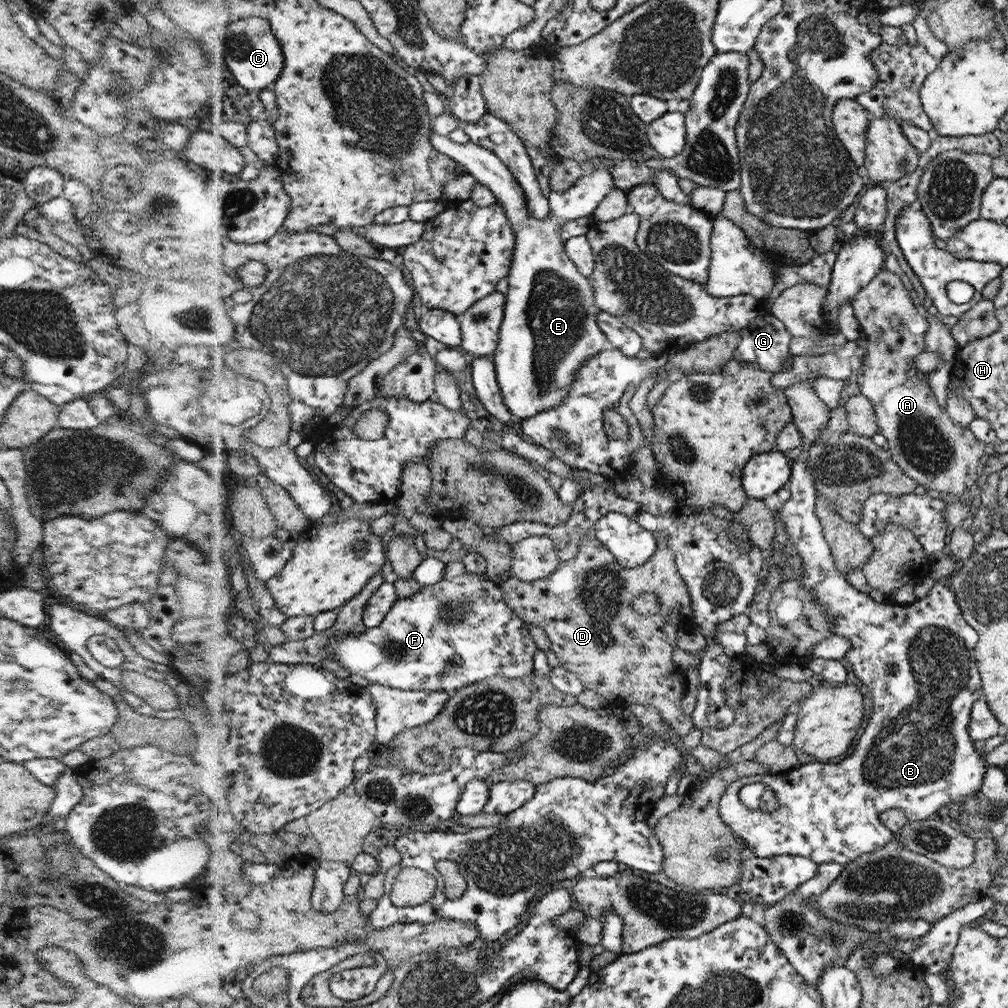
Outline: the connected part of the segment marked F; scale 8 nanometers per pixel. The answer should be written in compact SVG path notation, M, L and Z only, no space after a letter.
M461 559L451 562L446 569L446 580L442 580L440 584L424 585L423 589L414 596L399 599L391 614L387 616L387 619L379 627L367 627L367 631L360 636L339 634L339 636L332 637L330 639L330 647L333 653L329 657L341 662L348 672L360 674L373 681L372 684L383 684L384 686L393 686L402 690L431 690L432 692L446 690L456 692L459 688L485 682L490 678L522 679L524 676L530 675L534 672L535 652L539 649L528 631L529 623L519 617L516 611L510 607L510 603L506 600L506 593L500 584L487 580L485 576L468 573Z

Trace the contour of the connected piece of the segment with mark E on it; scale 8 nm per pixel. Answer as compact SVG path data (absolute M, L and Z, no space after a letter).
M436 130L431 140L434 140L440 152L460 162L467 174L472 175L480 184L494 193L498 203L506 209L506 215L514 227L517 240L511 274L507 276L509 289L506 294L506 314L499 331L499 348L492 355L492 361L495 362L495 372L498 374L499 387L503 391L503 399L507 407L520 421L530 419L561 404L569 396L569 391L575 383L576 372L584 368L584 361L588 361L609 346L610 342L606 334L599 328L600 311L595 304L593 288L589 280L579 273L571 257L567 255L561 228L569 220L592 216L596 207L614 188L614 176L611 176L611 168L601 164L599 168L585 172L572 188L564 192L552 191L549 195L551 215L547 216L547 219L538 220L531 215L527 204L524 204L522 185L494 153L472 141L459 144L450 136L444 136Z

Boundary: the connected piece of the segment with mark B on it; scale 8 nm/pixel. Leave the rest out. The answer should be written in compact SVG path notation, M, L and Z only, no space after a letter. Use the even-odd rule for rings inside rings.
M806 447L793 460L789 488L791 497L779 513L791 547L802 558L802 585L812 591L817 603L828 611L833 622L833 634L852 641L843 660L850 664L850 670L854 671L862 686L868 688L873 713L854 751L842 761L826 763L818 760L782 773L739 778L724 792L720 810L724 822L731 826L736 837L748 845L748 852L755 857L772 859L795 855L811 858L816 864L836 861L845 865L861 855L882 849L894 839L890 829L880 822L880 813L901 808L910 823L920 822L938 818L942 806L960 804L970 795L978 794L976 790L980 790L986 764L974 750L968 727L974 702L983 698L975 653L979 634L967 623L955 592L942 584L936 583L923 598L900 605L876 602L871 594L862 592L846 580L835 565L830 545L823 536L822 521L815 512L818 492ZM889 666L895 666L895 669L890 672ZM753 783L766 784L776 794L779 806L776 812L749 810L740 802L741 788Z

